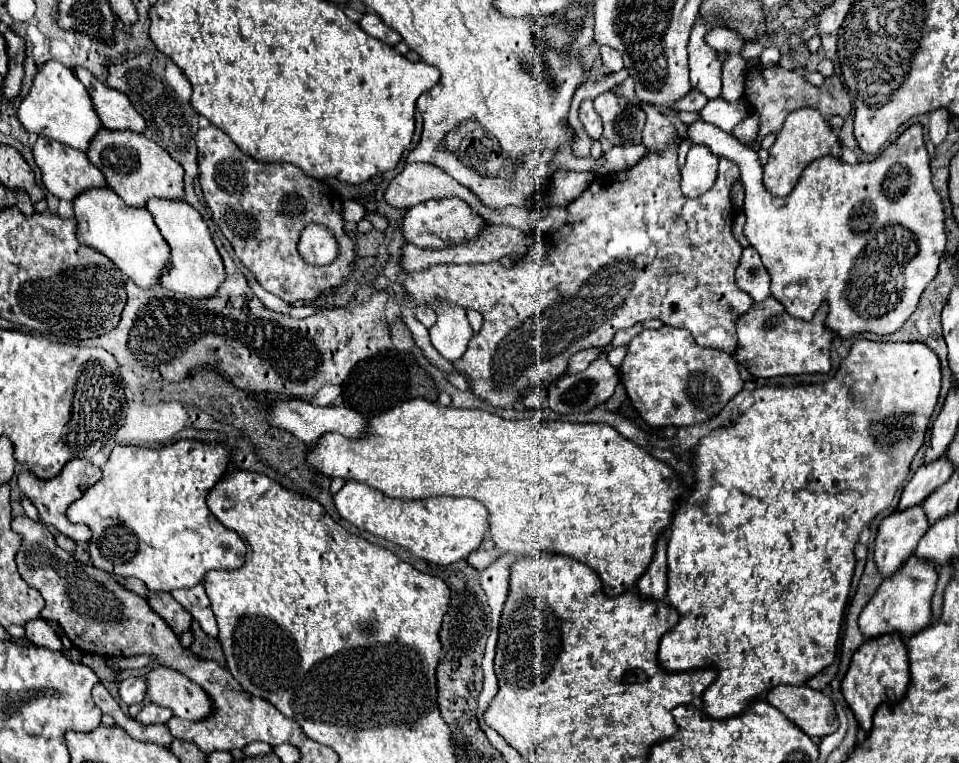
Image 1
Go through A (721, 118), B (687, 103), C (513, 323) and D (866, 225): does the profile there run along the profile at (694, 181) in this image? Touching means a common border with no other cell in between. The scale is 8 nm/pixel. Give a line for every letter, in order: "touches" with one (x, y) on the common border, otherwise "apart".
A: apart
B: apart
C: touches (705, 191)
D: touches (707, 148)

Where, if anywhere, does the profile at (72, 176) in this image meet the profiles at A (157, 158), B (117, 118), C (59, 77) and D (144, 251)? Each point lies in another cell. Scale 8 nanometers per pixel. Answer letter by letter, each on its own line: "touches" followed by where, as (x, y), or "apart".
A: touches (96, 167)
B: apart
C: touches (62, 143)
D: touches (86, 190)

